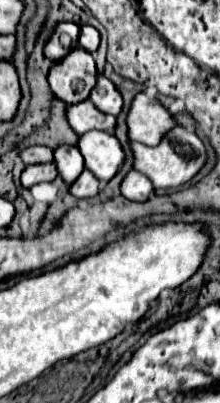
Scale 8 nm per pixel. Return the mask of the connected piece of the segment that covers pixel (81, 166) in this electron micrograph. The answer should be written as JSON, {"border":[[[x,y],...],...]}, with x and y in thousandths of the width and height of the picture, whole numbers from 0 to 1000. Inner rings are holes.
{"border":[[[341,362],[250,367],[250,412],[259,412],[277,442],[295,447],[295,457],[314,457],[314,462],[386,422],[386,402],[377,402],[377,392],[368,392],[368,382],[359,382],[359,372]]]}

